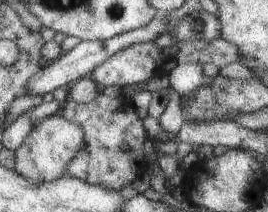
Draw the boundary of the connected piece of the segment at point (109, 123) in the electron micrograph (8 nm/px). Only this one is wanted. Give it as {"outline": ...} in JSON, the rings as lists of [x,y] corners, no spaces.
{"outline":[[[101,91],[88,103],[77,104],[67,99],[61,116],[68,121],[79,122],[84,132],[81,149],[65,167],[68,176],[89,185],[99,185],[115,191],[124,187],[127,181],[131,184],[131,181],[145,169],[143,141],[146,129],[143,129],[141,117],[135,113],[128,99],[122,96],[110,99]]]}

